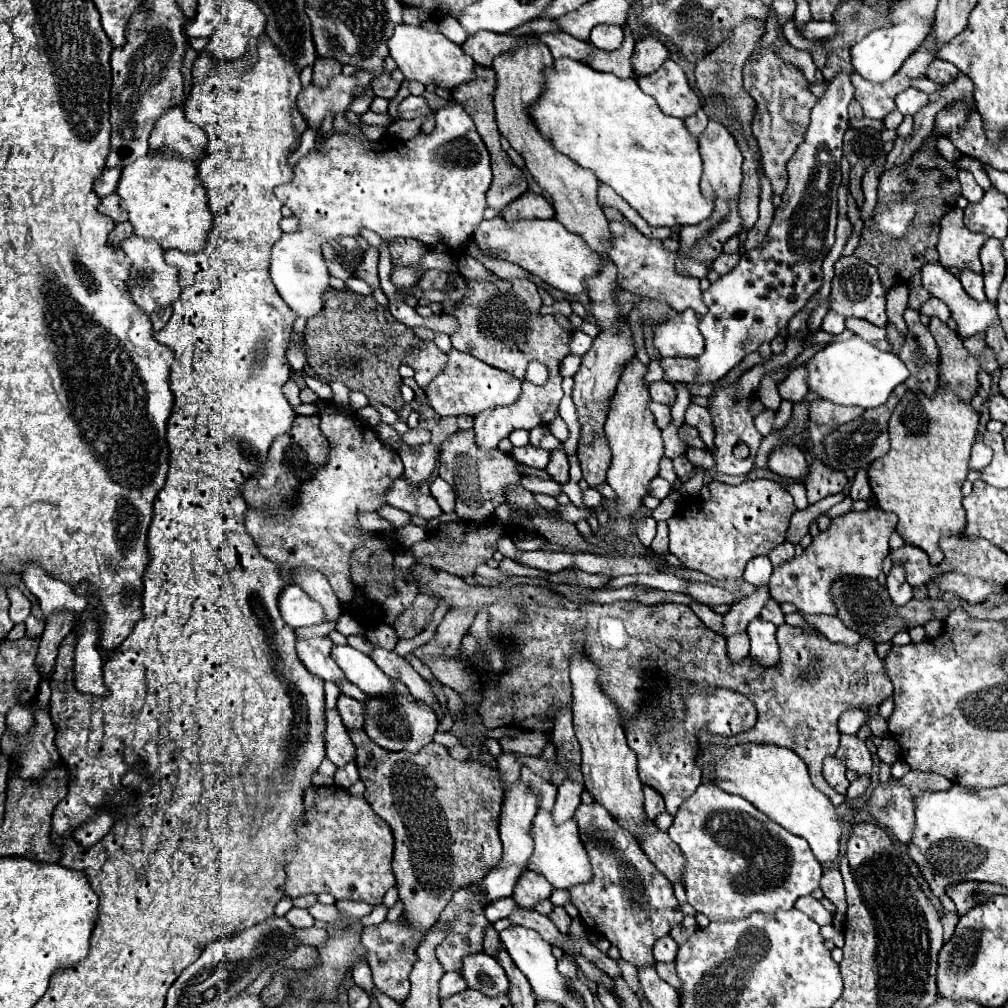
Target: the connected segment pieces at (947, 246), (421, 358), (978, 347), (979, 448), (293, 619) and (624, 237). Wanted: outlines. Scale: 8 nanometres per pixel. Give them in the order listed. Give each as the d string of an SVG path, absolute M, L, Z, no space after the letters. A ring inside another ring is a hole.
M954 208L940 220L938 234L938 256L944 268L968 268L972 272L982 272L978 250L988 240L984 234L970 232L962 222L962 210Z
M424 342L422 348L410 352L404 360L404 364L410 364L414 368L414 379L421 388L430 383L438 372L444 370L446 362L448 356L434 342Z
M972 336L972 338L966 338L964 340L964 348L968 348L970 354L978 356L986 350L986 342L984 342L984 336Z
M977 440L973 445L969 460L970 470L980 470L986 467L993 458L993 451L982 440Z
M288 584L282 588L282 594L278 596L278 608L284 622L292 628L324 622L322 606L318 602L312 602L308 594L296 584Z
M610 222L610 232L612 232L612 242L610 242L608 254L618 266L618 278L624 290L638 296L664 300L676 312L684 312L686 308L692 308L698 318L702 318L708 312L706 304L702 302L700 280L678 274L674 268L676 254L664 250L660 240L650 240L644 234L640 234L634 226L624 224L624 222Z

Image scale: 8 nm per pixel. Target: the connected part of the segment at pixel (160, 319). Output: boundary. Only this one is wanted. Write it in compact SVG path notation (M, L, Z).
M168 306L168 308L158 308L156 312L152 312L152 324L154 324L154 330L158 332L158 330L162 330L164 328L164 324L168 322L168 318L170 318L170 312L172 312L172 308Z

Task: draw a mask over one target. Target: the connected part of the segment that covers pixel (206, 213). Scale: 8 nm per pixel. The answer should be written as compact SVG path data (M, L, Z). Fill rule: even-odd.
M164 154L142 156L134 164L124 166L116 194L120 196L120 206L128 212L136 236L154 238L164 250L176 248L194 254L204 248L212 216L206 192L196 176L196 164L172 160Z

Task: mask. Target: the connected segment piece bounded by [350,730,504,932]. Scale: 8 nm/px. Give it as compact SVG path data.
M364 730L350 732L350 738L356 746L356 766L360 780L366 786L364 798L372 810L388 822L394 834L394 860L392 872L396 878L398 898L404 904L402 916L412 920L412 928L426 932L446 908L452 894L464 886L480 882L488 870L492 870L502 858L502 844L498 838L498 816L504 800L502 782L496 768L484 766L472 760L452 760L448 750L440 744L430 742L418 754L410 752L388 752L366 736Z

